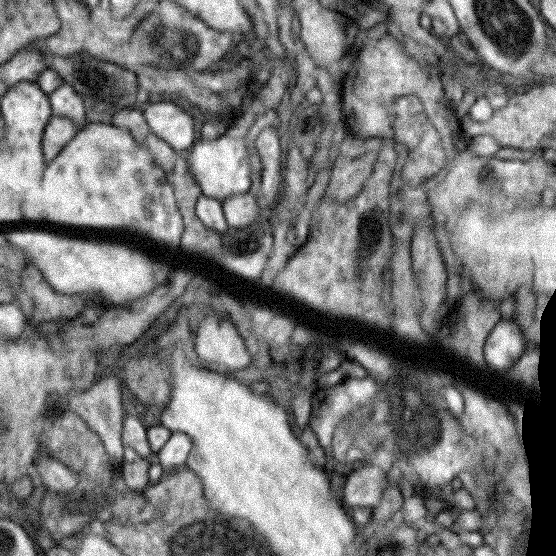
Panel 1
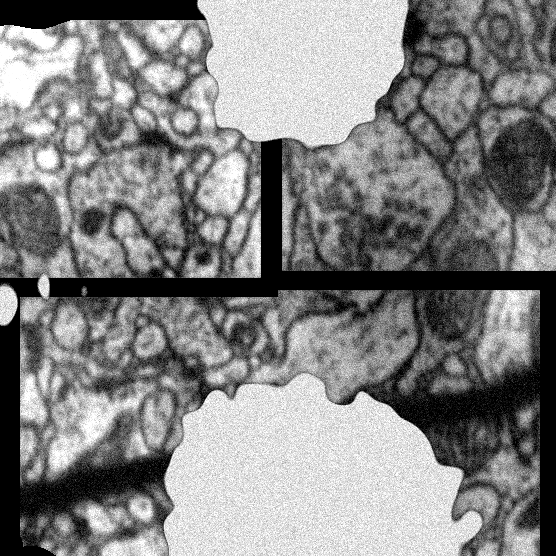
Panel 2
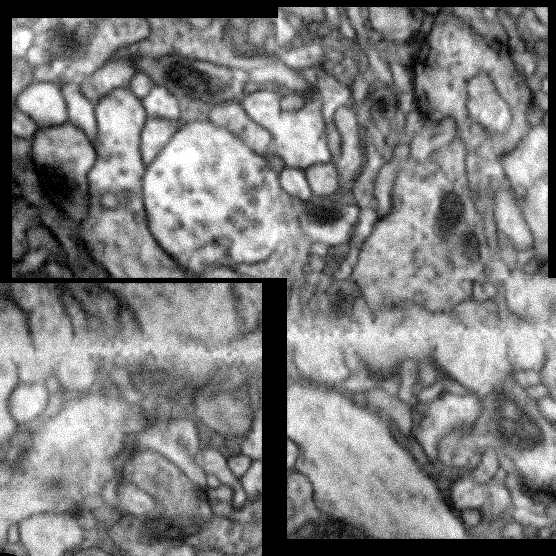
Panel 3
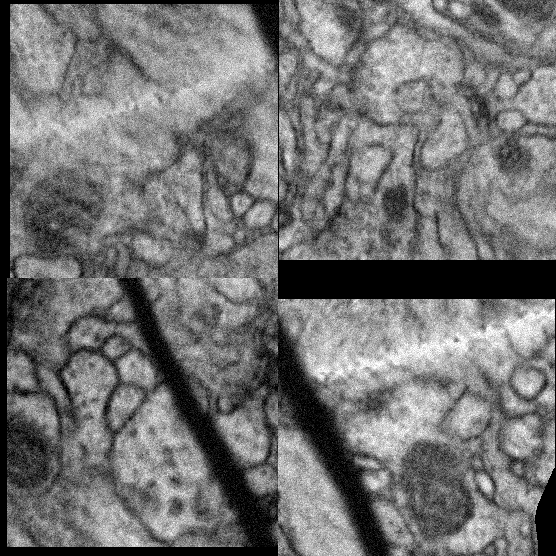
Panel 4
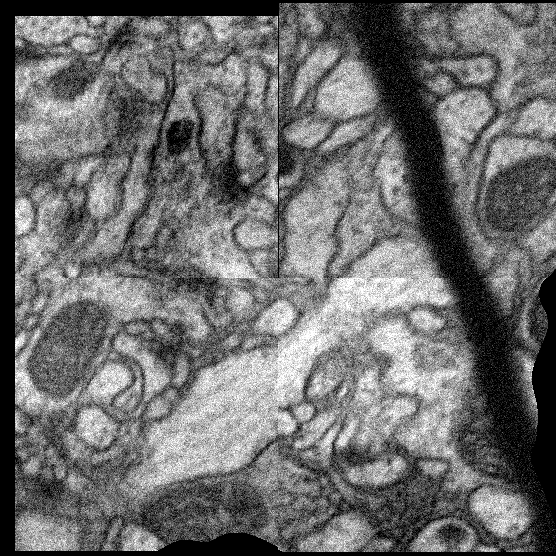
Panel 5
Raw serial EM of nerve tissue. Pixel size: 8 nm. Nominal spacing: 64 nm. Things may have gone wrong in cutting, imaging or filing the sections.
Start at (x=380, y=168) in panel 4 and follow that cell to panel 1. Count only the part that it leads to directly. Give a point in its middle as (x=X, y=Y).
(x=347, y=176)

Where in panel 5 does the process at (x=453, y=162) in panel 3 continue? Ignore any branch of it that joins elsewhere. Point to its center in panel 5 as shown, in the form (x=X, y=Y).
(x=200, y=207)

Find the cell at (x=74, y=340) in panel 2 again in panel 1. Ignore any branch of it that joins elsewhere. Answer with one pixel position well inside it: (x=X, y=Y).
(x=427, y=264)

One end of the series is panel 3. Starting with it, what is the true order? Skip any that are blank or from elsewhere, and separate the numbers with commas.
3, 1, 4, 5, 2

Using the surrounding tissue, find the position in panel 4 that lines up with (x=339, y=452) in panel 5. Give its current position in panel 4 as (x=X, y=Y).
(x=199, y=235)

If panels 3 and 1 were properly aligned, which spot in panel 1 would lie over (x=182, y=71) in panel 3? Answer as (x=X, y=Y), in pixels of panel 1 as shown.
(x=89, y=71)

